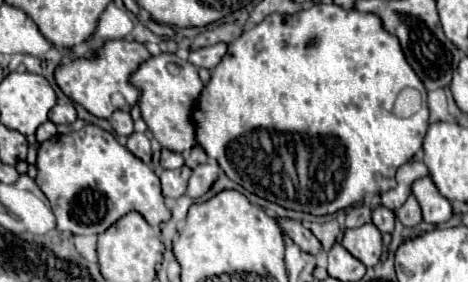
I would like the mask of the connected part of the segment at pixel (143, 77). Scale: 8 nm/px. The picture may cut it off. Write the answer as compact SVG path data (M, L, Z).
M176 54L150 56L132 74L132 84L142 90L142 98L138 102L142 118L148 124L150 134L160 142L162 148L182 154L184 150L190 152L194 146L198 146L192 112L198 104L204 82L200 80L196 66L192 66L186 60L180 60Z

